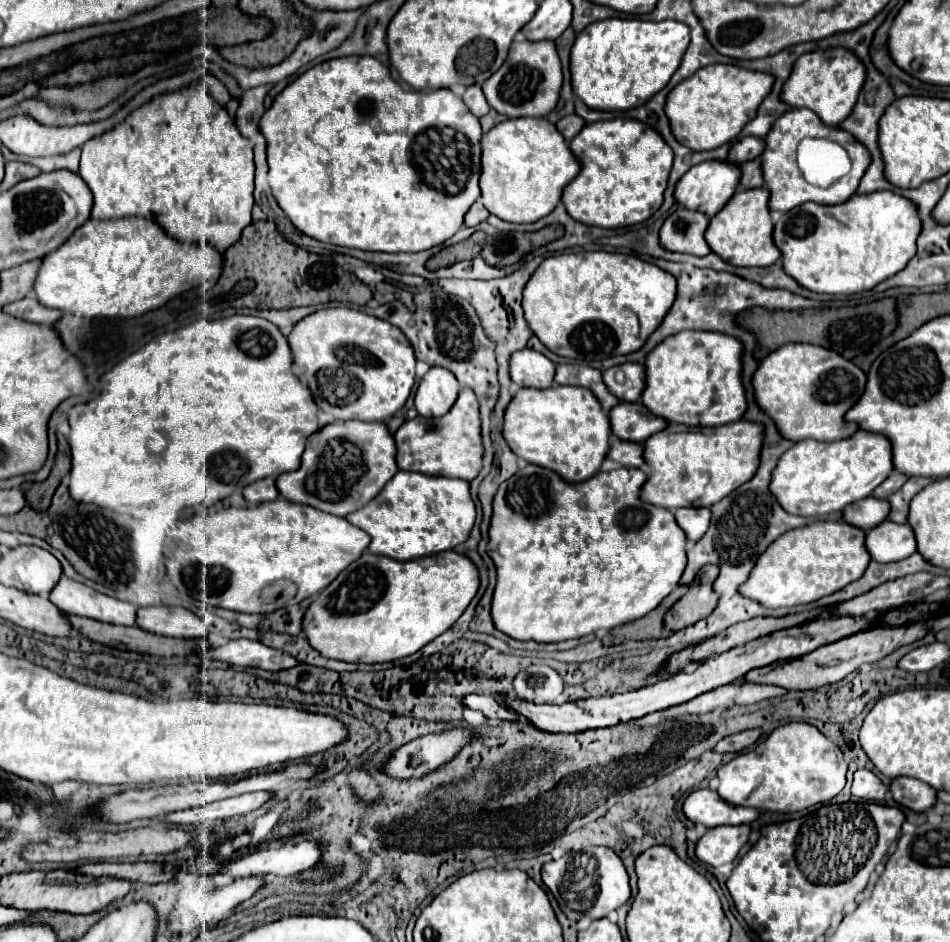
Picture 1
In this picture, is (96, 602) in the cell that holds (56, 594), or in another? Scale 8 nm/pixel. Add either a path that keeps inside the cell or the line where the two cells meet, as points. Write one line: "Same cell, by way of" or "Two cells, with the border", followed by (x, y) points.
Same cell, by way of (76, 600)

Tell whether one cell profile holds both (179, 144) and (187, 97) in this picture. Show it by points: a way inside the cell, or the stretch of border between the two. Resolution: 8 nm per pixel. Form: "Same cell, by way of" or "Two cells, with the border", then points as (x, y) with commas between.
Same cell, by way of (181, 121), (193, 102)

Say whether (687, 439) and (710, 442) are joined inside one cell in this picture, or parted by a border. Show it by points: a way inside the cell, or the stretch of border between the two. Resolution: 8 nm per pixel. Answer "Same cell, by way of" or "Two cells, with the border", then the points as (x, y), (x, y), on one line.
Same cell, by way of (706, 452)

